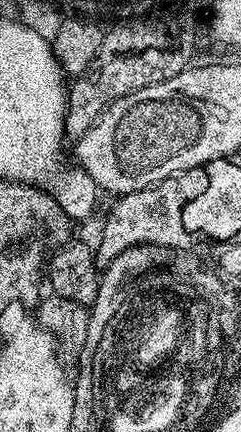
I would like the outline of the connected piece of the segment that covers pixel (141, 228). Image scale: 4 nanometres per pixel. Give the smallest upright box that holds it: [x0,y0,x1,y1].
[96,162,210,263]

